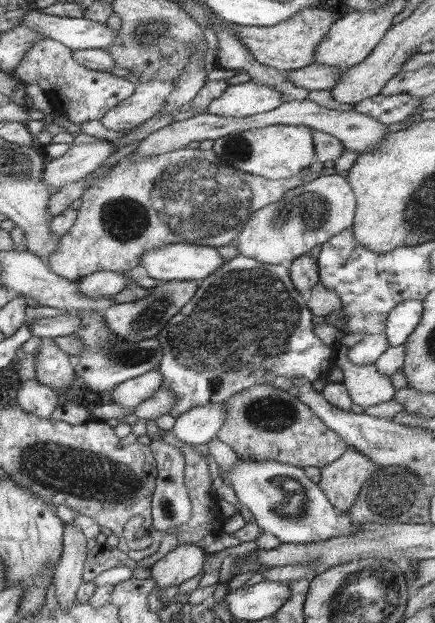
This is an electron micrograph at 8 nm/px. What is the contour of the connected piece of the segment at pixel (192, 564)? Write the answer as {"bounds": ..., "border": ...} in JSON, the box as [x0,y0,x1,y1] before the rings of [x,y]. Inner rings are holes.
{"bounds":[150,542,208,594],"border":[[[196,542],[180,543],[174,550],[168,552],[150,567],[150,579],[155,581],[158,594],[161,588],[180,585],[200,574],[207,555],[208,553]]]}

